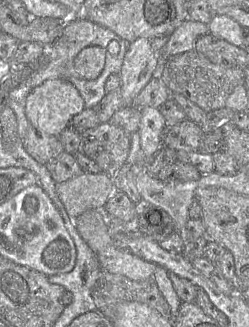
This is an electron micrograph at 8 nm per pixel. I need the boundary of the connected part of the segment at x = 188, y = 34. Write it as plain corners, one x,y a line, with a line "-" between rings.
186,19
169,36
166,44
157,52
162,57
171,57
195,48
196,40
209,33
207,24

